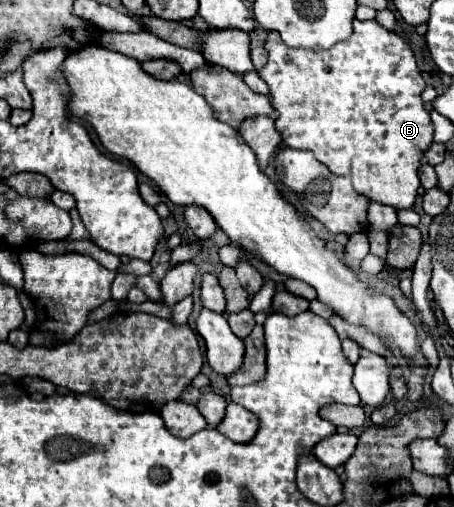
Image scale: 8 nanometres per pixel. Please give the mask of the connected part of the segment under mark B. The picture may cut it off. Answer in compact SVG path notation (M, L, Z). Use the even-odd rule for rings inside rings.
M355 20L353 22L353 34L343 40L343 42L337 42L335 46L331 46L329 50L323 50L323 48L289 48L285 46L285 42L281 40L281 36L277 32L269 32L267 40L265 40L265 50L269 54L269 60L267 64L259 70L259 76L267 82L269 86L269 94L271 94L271 102L273 102L273 108L277 110L277 118L275 118L275 126L277 130L281 132L283 136L283 144L289 146L289 148L295 148L295 150L309 150L313 152L313 156L325 164L331 174L335 176L351 176L351 182L353 182L353 188L367 196L369 200L373 202L381 202L381 204L387 204L387 206L393 206L395 210L401 210L401 208L413 208L413 202L417 198L417 190L419 190L419 176L417 176L417 168L421 166L421 158L423 154L429 150L429 146L433 144L433 124L431 124L431 118L429 118L429 110L427 106L423 104L421 100L421 94L423 90L427 88L419 68L417 68L417 62L415 62L415 56L409 48L409 44L397 36L395 32L389 32L385 30L379 22L375 20L367 20L367 22L359 22Z

